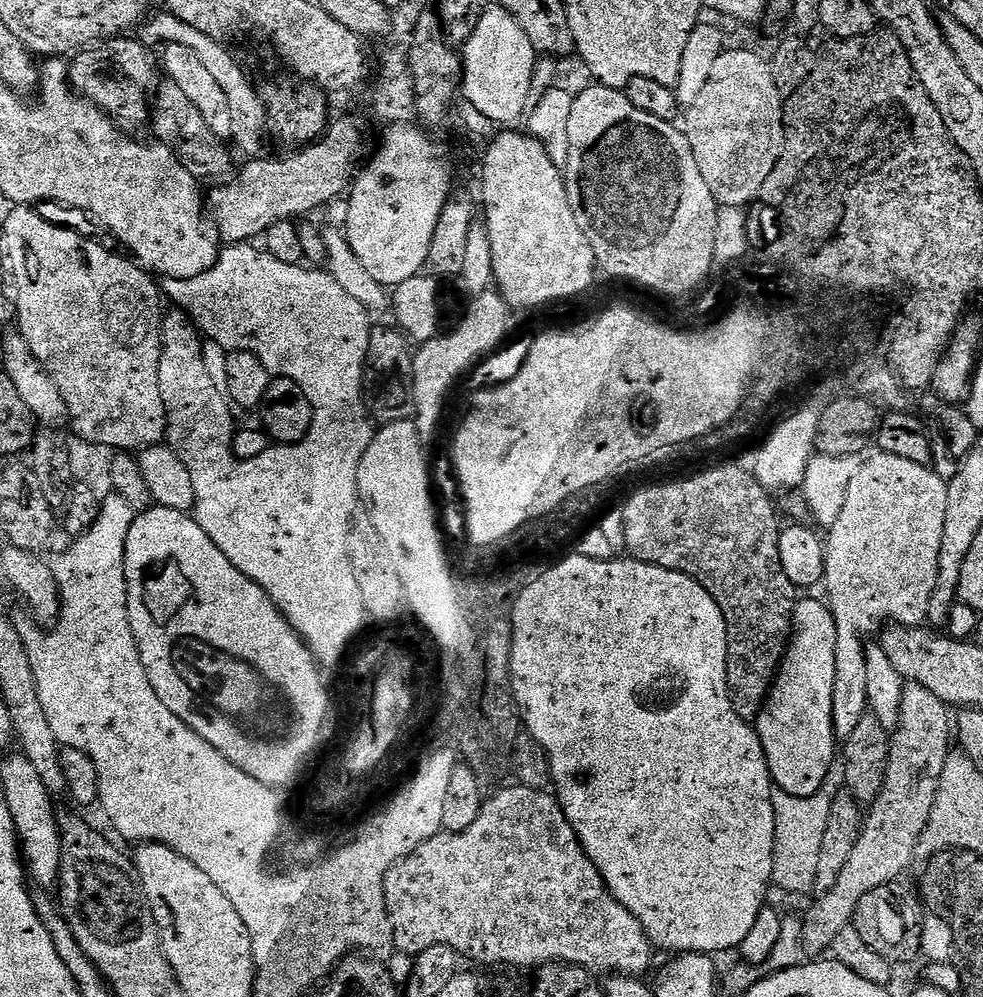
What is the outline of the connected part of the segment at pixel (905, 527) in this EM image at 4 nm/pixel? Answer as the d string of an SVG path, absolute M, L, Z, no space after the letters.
M880 452L876 456L869 455L863 461L850 482L850 490L846 490L846 503L842 505L842 514L838 514L838 522L834 522L828 529L828 544L823 549L824 576L823 587L828 587L826 603L832 610L832 617L836 620L836 665L834 666L834 702L832 703L832 725L836 731L837 741L842 742L854 734L858 722L869 711L868 695L866 694L866 658L864 649L866 639L860 632L879 633L882 626L889 622L894 624L910 624L920 626L927 621L928 607L930 606L930 594L934 594L934 582L938 578L938 550L942 550L942 525L946 522L946 494L948 493L948 481L942 479L931 467L918 462L906 462L906 458L898 458L894 454Z

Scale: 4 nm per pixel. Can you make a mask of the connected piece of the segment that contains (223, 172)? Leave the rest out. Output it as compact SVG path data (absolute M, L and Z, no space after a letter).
M164 78L157 83L154 99L150 104L151 128L156 135L153 137L176 155L178 162L182 162L182 166L190 170L196 181L224 182L233 175L233 149L225 141L218 139L214 130L210 130L210 125L203 120L200 111L194 107L194 102L186 98L186 93L173 80Z

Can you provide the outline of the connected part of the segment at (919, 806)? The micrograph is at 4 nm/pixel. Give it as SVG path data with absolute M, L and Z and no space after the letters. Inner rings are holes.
M905 683L902 694L902 710L895 726L895 731L890 736L888 749L888 765L886 766L886 782L878 794L878 798L867 809L864 818L864 827L860 830L858 842L854 842L854 850L842 866L842 874L838 874L838 882L830 886L830 890L819 893L816 901L808 908L808 913L802 916L802 944L801 949L809 952L809 957L816 958L831 949L834 938L838 938L838 930L849 927L852 915L856 912L858 902L870 890L878 886L897 883L900 876L912 864L916 856L916 848L921 847L924 831L928 829L930 814L936 805L938 786L942 778L942 770L946 766L950 749L948 739L954 736L954 720L950 715L949 705L944 704L938 697L926 690L926 686Z

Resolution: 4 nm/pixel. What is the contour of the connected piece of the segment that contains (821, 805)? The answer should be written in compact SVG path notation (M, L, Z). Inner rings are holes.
M773 787L772 801L775 814L773 885L786 892L811 891L816 883L827 819L832 814L831 795L822 790L808 796L792 795Z

